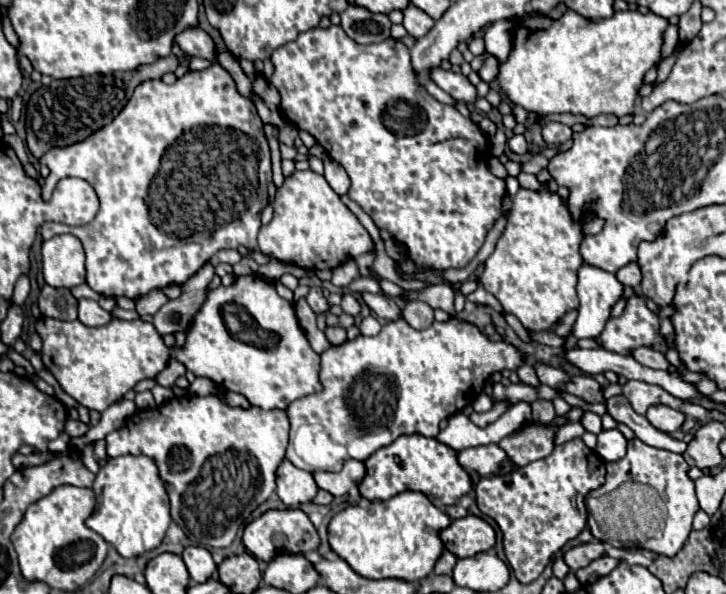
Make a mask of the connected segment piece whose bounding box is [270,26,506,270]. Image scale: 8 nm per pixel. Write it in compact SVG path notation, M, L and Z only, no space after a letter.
M330 26L330 28L312 28L308 32L302 32L296 40L280 46L272 54L272 62L274 62L274 74L270 78L270 84L274 88L278 88L278 92L282 96L282 104L280 104L282 114L286 116L286 120L290 124L298 126L300 130L310 132L318 140L318 144L328 152L328 156L332 156L338 164L344 166L344 170L348 172L348 176L352 180L348 196L362 206L362 210L374 220L374 224L380 230L388 230L394 240L404 244L410 260L420 268L448 270L448 268L464 268L466 264L470 264L474 260L474 256L478 254L478 250L482 248L488 230L494 226L496 218L502 212L502 196L506 194L506 182L502 178L494 176L484 162L488 138L482 134L482 130L470 118L464 118L454 106L440 104L438 100L434 100L424 90L424 86L420 86L416 82L416 74L410 66L410 50L394 38L388 38L380 44L362 44L360 46L352 38L348 38L340 26Z

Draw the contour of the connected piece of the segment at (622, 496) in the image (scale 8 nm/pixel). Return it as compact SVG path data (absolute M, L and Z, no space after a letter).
M632 438L628 442L626 456L622 460L608 462L606 470L606 484L588 494L585 501L588 507L588 529L592 535L615 548L638 548L641 545L641 549L652 550L662 556L676 556L692 532L692 518L700 508L694 492L694 480L688 476L690 466L684 456L652 448L638 438Z

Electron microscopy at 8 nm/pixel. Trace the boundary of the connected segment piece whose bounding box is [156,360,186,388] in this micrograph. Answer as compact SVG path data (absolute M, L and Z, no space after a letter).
M170 360L168 366L160 372L160 376L156 376L156 382L158 382L160 386L164 386L164 388L172 388L174 382L176 382L176 378L178 378L178 376L184 376L184 374L186 374L186 368L184 368L180 362Z

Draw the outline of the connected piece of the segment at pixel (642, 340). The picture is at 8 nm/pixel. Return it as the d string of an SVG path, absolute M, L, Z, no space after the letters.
M640 294L628 300L622 316L610 318L604 332L596 338L606 350L618 354L630 354L638 346L652 346L654 350L666 352L664 338L658 334L660 320L650 312Z

